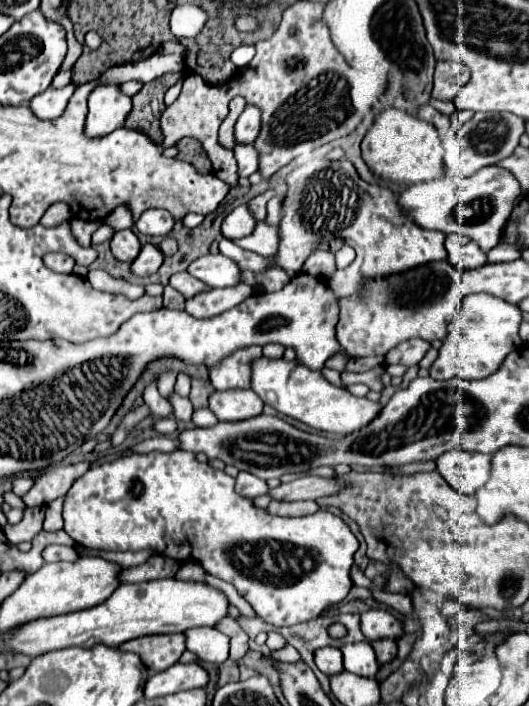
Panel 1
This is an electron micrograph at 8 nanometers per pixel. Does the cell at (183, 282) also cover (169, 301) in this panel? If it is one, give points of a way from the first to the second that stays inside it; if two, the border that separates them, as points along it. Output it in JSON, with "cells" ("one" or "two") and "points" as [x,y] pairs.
{"cells":"two","points":[[169,285],[172,288],[175,288],[178,292],[180,292],[180,294],[183,294],[187,299]]}

